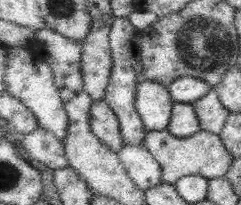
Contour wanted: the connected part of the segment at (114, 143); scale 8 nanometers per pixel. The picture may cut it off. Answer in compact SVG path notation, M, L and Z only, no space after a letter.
M105 99L96 100L91 108L92 130L114 152L120 152L125 145L121 134L119 116Z

